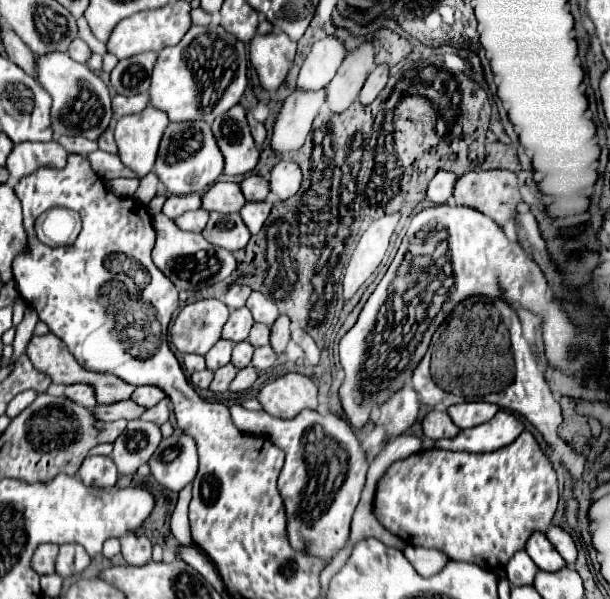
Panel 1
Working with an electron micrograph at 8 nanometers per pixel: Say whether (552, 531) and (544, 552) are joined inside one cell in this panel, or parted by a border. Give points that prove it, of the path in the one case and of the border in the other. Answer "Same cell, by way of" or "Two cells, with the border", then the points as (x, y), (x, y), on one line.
Two cells, with the border (546, 532), (548, 541), (551, 542), (551, 544), (555, 547), (555, 550), (559, 552), (561, 558), (563, 558), (563, 560), (566, 562), (566, 565)

